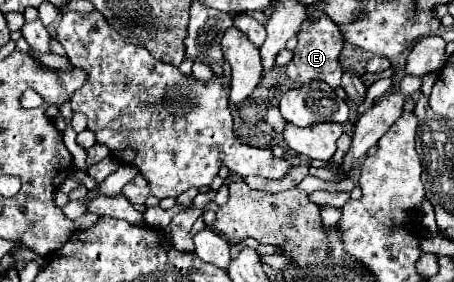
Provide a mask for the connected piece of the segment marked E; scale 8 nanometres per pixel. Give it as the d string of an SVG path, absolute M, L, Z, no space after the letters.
M321 17L313 25L303 25L297 39L299 39L299 43L293 51L295 55L287 65L287 75L293 81L293 85L299 87L299 85L309 83L311 79L323 79L333 89L339 89L341 77L337 75L337 67L339 67L337 59L339 59L339 53L341 53L341 47L343 47L343 35L339 33L339 25L333 23L329 17Z

